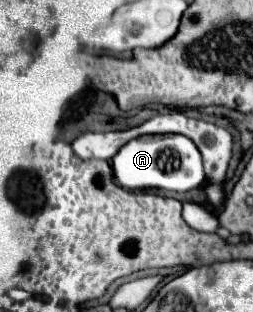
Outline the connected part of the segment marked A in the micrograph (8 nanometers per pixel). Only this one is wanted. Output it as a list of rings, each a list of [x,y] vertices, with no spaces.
[[[155,134],[139,136],[125,144],[117,156],[111,160],[115,180],[127,190],[145,190],[145,188],[163,188],[173,192],[187,192],[205,180],[203,162],[197,146],[179,134]]]

